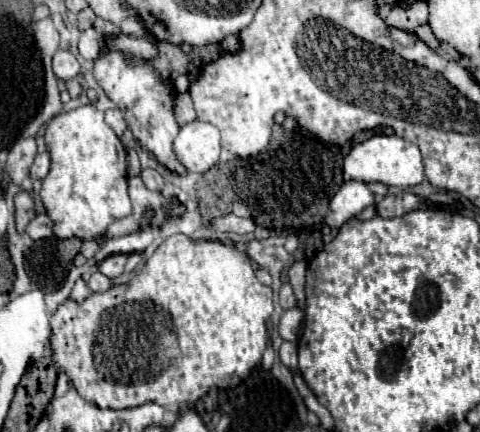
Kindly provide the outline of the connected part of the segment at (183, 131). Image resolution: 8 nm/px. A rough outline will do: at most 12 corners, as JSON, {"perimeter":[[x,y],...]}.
{"perimeter":[[193,121],[173,151],[187,171],[209,171],[221,151],[219,131]]}

